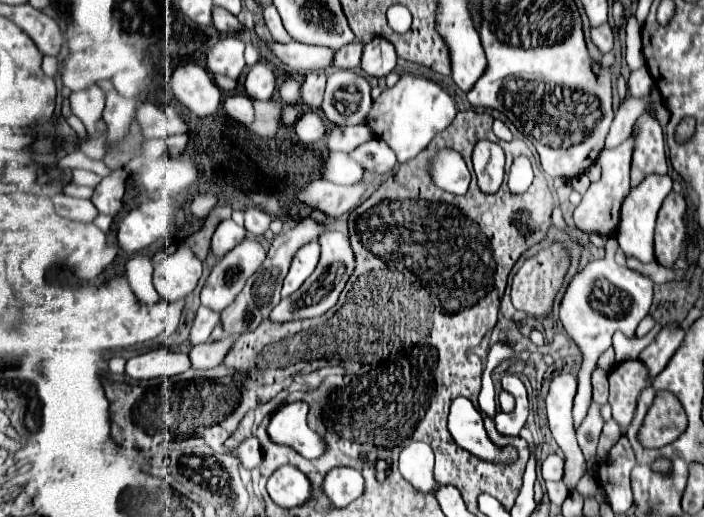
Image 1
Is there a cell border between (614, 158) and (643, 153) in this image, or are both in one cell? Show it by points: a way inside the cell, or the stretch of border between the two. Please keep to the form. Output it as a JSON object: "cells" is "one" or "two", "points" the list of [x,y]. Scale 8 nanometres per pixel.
{"cells":"two","points":[[631,187],[630,171],[632,153],[634,148],[634,142],[632,137]]}

